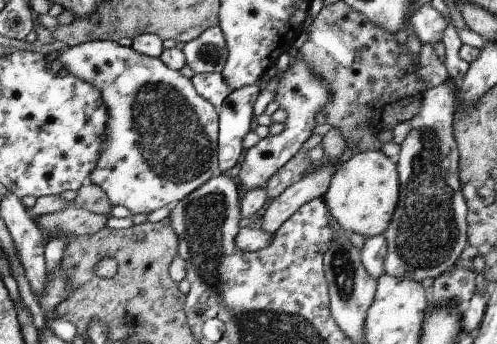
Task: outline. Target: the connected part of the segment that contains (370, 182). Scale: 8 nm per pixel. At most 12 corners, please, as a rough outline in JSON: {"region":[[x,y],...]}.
{"region":[[363,151],[323,201],[344,231],[376,237],[398,197],[396,164]]}

